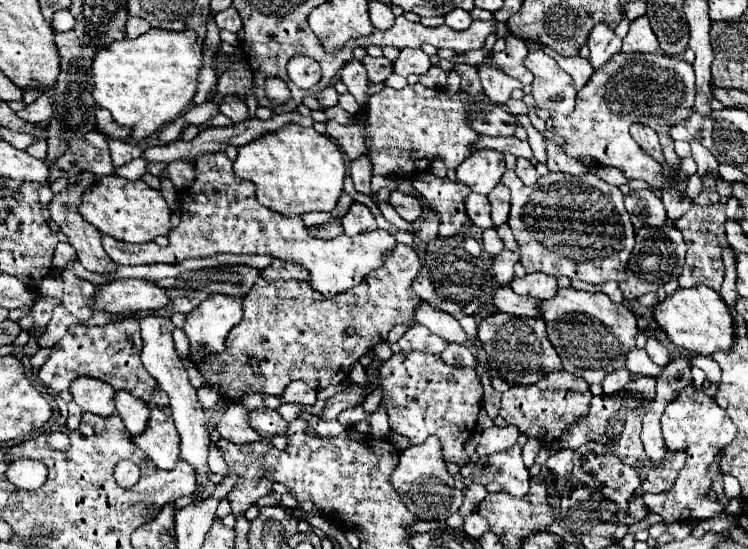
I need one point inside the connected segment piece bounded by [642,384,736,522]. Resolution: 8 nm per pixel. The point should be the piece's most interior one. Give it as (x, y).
(694, 423)

